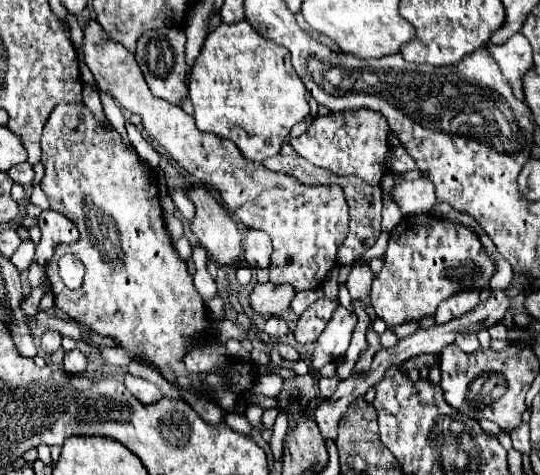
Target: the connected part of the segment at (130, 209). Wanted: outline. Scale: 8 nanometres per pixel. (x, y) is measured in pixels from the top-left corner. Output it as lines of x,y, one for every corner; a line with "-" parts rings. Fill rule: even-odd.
82,102
58,104
58,108
54,108
42,134
42,162
46,166
42,190
50,200
50,208
70,216
70,220
80,230
80,240
70,246
58,246
46,268
46,276
56,298
56,306
78,324
84,324
88,330
100,336
108,336
114,342
118,342
120,348
130,350
134,356
140,358
142,366
156,370
172,370
164,376
174,386
200,392
204,390
210,396
210,400
214,400
214,394
218,390
230,390
238,396
252,390
252,386
258,382
256,364
252,362
232,360
220,366
216,370
216,374
222,378
218,386
210,386
206,382
206,374
190,374
184,366
184,356
190,346
204,342
208,344
208,340
214,338
214,324
208,316
202,296
198,296
198,290
192,284
192,276
186,270
186,262
180,260
164,228
156,172
134,152
128,152
120,134
110,124
100,124
-
64,252
74,254
86,266
86,276
78,290
66,288
58,274
58,260

